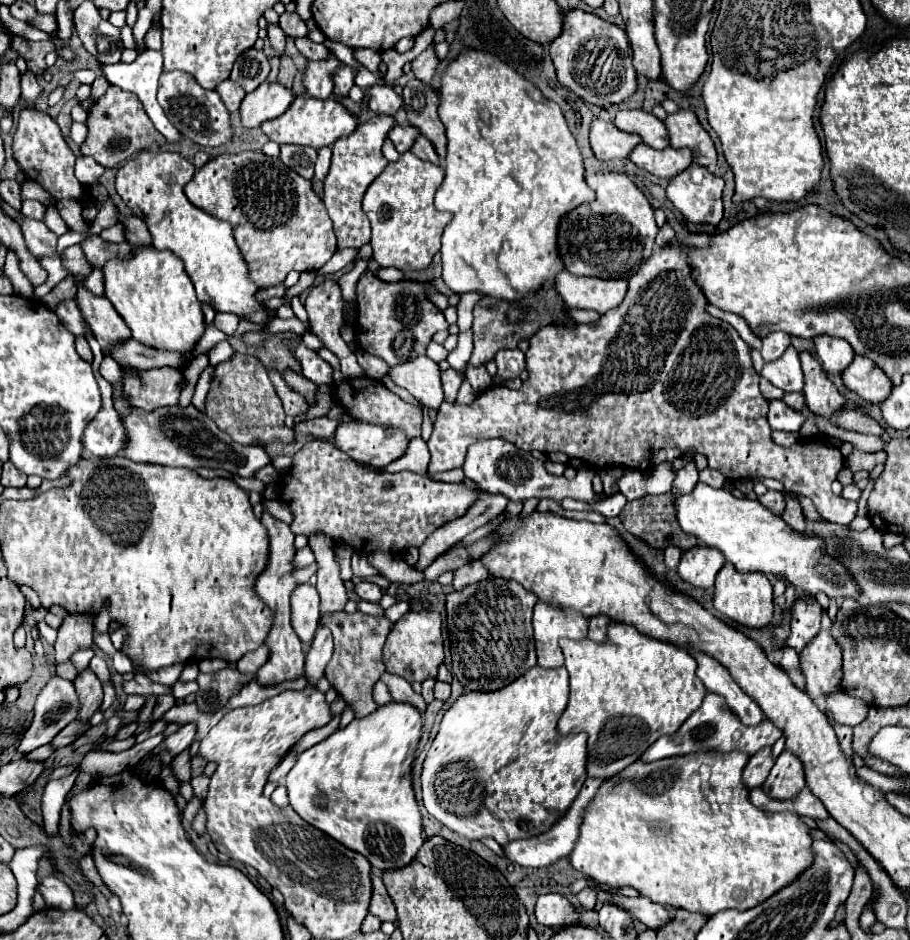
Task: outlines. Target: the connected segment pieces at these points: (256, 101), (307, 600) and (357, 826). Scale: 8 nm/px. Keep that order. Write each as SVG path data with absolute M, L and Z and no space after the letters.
M261 83L253 93L245 95L241 103L241 123L245 129L259 127L263 121L275 119L285 113L285 109L291 105L293 93L285 89L281 83Z
M297 585L291 595L291 625L299 639L309 647L319 623L319 593L313 585Z
M395 701L377 707L375 713L369 713L367 717L353 719L347 727L337 729L333 735L299 755L297 763L285 777L289 805L313 827L321 829L345 847L363 853L373 867L381 871L405 867L425 841L423 817L411 781L415 751L421 739L421 723L421 711L415 705Z

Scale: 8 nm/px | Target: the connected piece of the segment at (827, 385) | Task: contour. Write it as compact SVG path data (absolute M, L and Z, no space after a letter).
M801 351L799 361L801 361L803 373L805 373L803 395L805 395L807 407L815 415L821 415L821 417L829 417L833 411L845 407L847 401L839 395L835 385L829 381L829 377L821 369L821 363L817 361L817 357L809 351Z

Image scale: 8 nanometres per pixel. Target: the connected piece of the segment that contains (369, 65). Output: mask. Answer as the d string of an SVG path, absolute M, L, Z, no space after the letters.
M358 48L358 50L354 52L354 57L361 65L374 73L378 78L382 78L379 72L379 64L382 61L380 53L368 50L367 48Z

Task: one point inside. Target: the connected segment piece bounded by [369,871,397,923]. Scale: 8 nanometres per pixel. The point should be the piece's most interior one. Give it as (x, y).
(381, 905)

